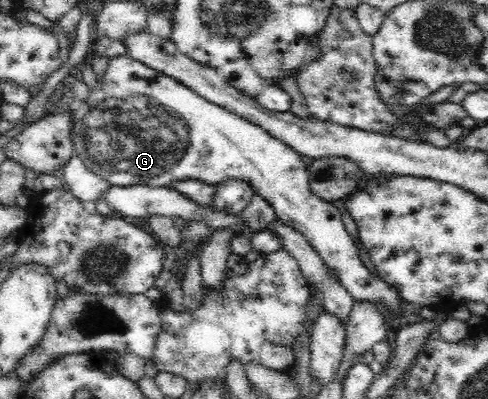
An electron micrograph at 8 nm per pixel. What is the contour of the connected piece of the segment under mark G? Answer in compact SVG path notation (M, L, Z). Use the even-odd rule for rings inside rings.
M127 54L110 58L105 77L98 80L96 90L90 91L86 102L72 99L73 147L89 170L111 182L113 186L150 185L164 187L172 181L195 178L217 186L223 181L244 181L254 195L262 197L273 211L276 220L287 226L309 243L309 246L339 277L339 284L357 301L384 303L393 313L403 313L398 304L398 293L379 277L373 277L359 258L359 251L343 224L344 217L334 203L322 200L309 188L307 165L293 148L267 133L261 126L249 123L227 110L209 103L180 81L135 61Z

